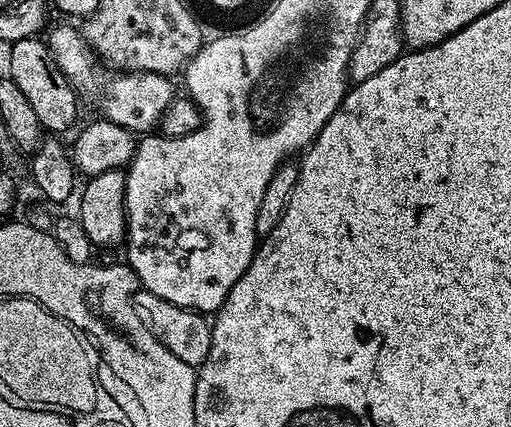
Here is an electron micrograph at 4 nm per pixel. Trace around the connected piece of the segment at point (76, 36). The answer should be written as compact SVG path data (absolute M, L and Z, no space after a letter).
M61 24L58 28L50 27L47 32L47 43L59 70L71 82L78 93L93 92L97 88L97 104L101 107L100 115L106 120L123 126L134 134L149 134L160 125L167 106L175 98L173 80L154 72L122 72L105 76L106 69L99 63L84 35L77 32L69 24Z

